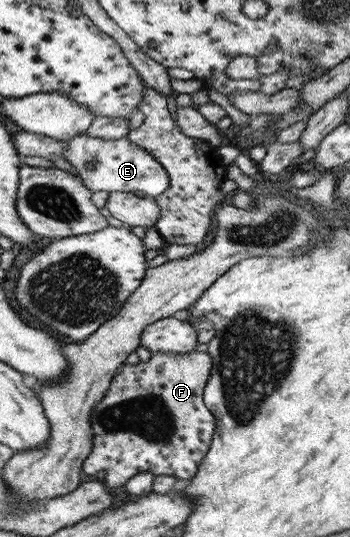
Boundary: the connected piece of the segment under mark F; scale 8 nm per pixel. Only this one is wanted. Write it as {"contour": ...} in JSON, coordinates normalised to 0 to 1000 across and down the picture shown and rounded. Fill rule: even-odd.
{"contour":[[[580,646],[520,659],[437,655],[423,672],[397,672],[389,680],[354,676],[320,700],[294,741],[254,767],[263,827],[231,864],[237,890],[271,892],[277,881],[294,877],[294,892],[283,898],[311,914],[357,903],[363,892],[414,877],[437,886],[546,892],[577,862],[617,801],[614,773],[577,750],[580,721],[603,683],[603,669]]]}

